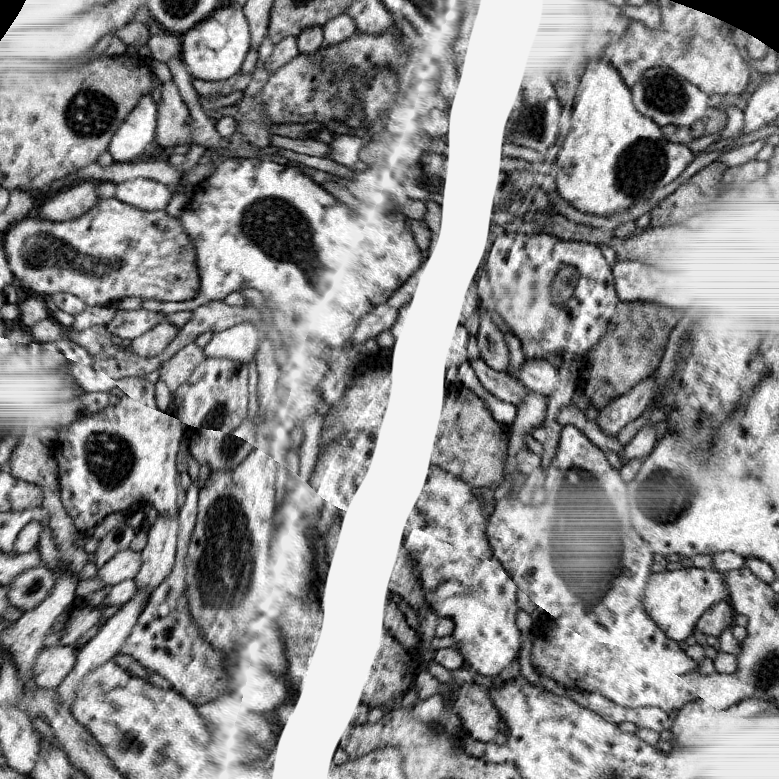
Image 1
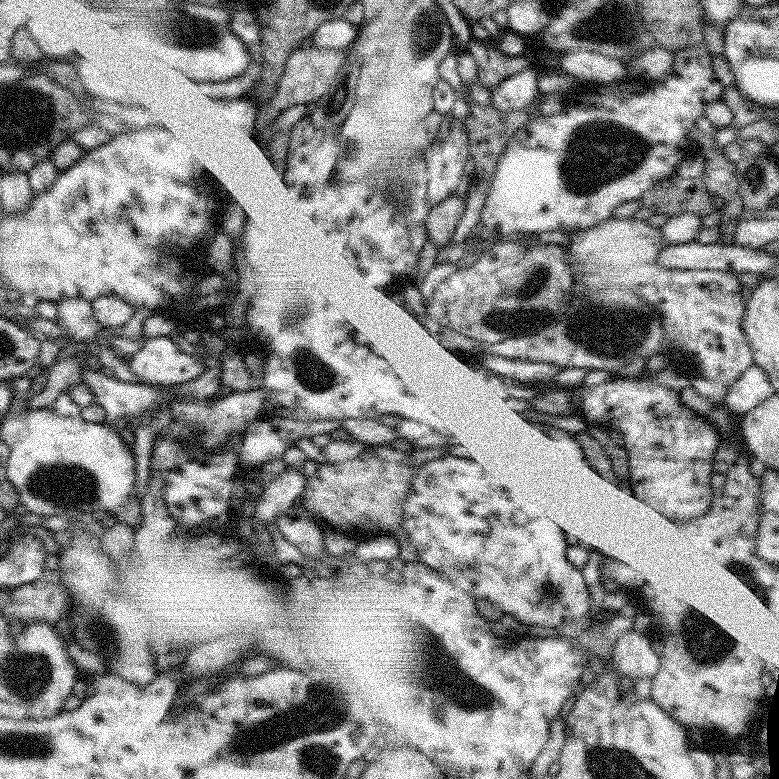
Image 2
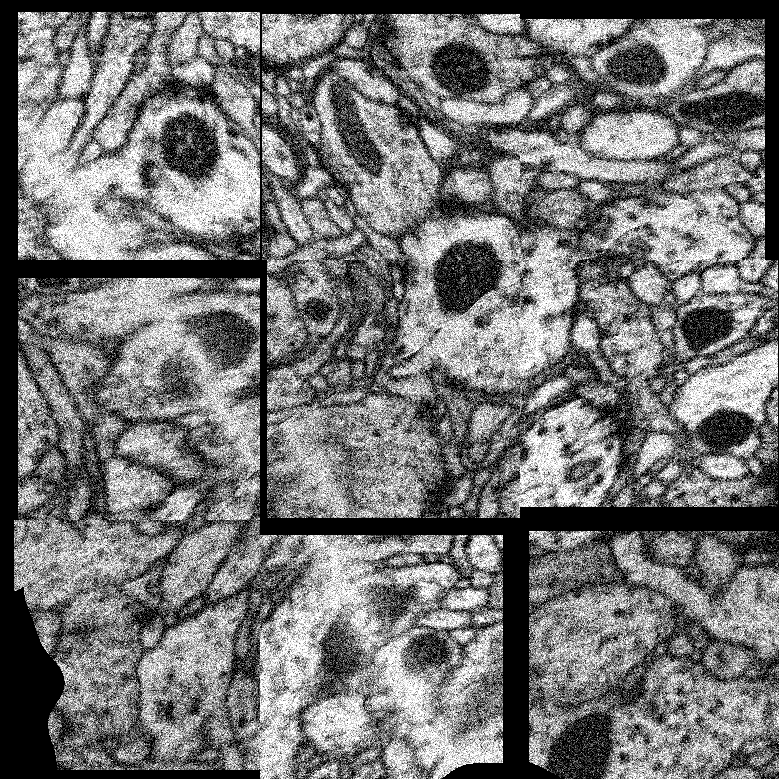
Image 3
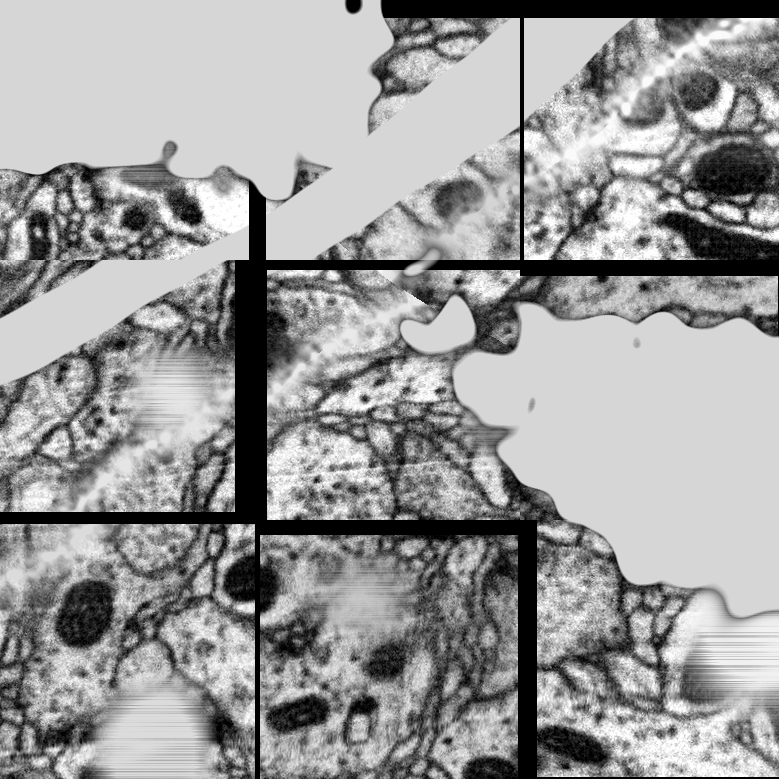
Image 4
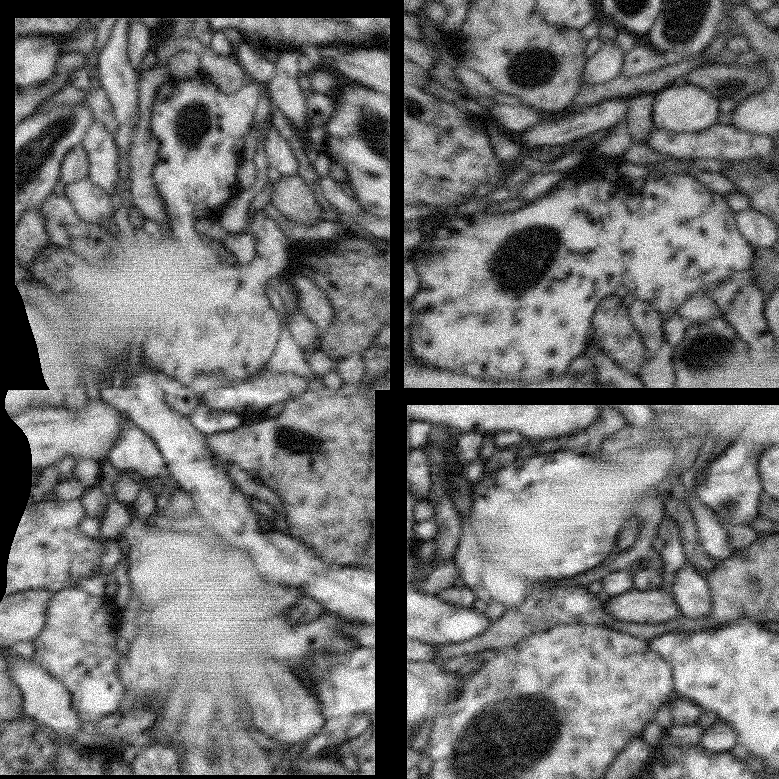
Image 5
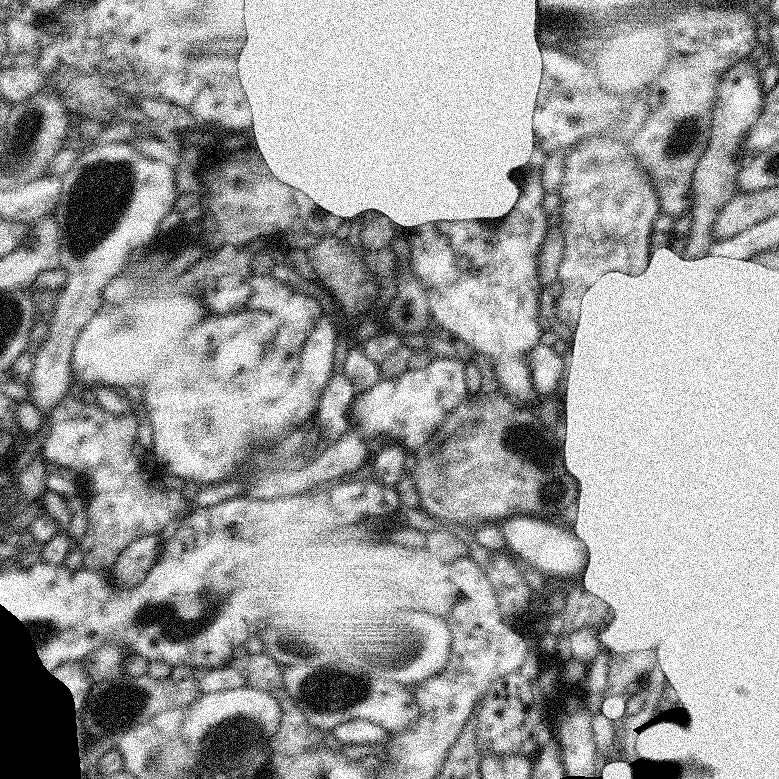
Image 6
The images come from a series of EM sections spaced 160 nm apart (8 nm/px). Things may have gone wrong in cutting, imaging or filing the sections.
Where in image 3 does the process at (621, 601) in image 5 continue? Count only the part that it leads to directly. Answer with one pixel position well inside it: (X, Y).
(669, 547)

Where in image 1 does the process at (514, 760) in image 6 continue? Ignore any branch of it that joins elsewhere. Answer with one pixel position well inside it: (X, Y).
(115, 252)

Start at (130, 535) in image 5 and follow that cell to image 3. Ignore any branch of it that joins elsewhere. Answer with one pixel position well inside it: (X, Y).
(190, 568)

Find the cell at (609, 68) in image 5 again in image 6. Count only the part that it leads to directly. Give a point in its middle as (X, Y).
(360, 730)

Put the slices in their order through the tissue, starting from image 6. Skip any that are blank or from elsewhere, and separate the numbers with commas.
6, 4, 2, 1, 3, 5

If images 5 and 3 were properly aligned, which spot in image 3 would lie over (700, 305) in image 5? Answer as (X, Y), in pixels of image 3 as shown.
(714, 267)

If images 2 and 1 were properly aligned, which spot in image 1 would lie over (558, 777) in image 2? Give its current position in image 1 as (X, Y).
(644, 738)

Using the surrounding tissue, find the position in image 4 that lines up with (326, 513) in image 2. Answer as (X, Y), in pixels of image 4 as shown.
(460, 512)

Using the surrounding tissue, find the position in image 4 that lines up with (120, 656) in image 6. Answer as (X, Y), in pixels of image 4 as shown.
(716, 214)

